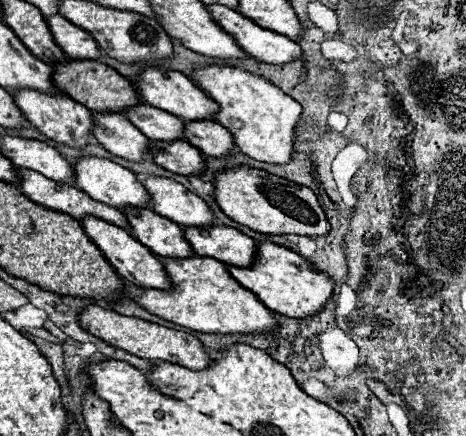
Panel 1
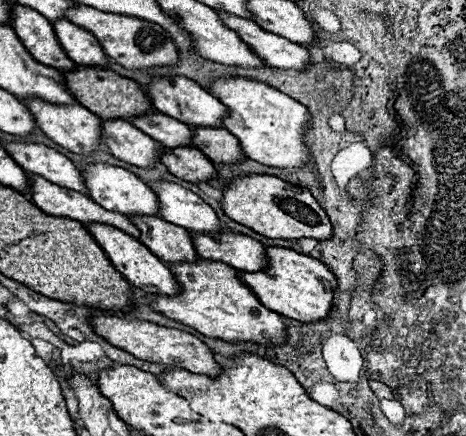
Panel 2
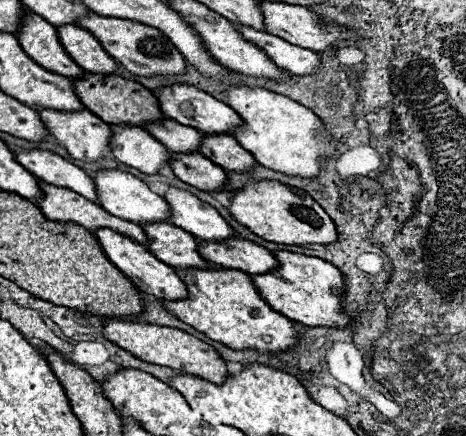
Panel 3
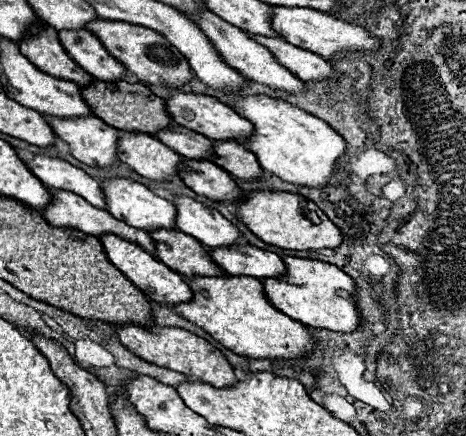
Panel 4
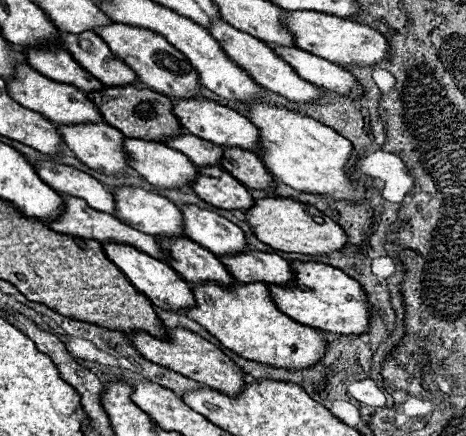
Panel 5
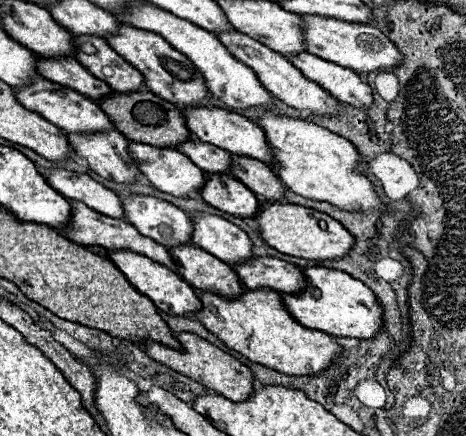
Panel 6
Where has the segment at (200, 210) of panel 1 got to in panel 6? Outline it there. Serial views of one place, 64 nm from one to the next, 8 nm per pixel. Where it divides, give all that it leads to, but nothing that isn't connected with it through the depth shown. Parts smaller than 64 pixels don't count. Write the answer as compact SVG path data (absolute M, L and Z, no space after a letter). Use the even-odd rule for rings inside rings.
M202 212L198 218L192 218L192 224L194 224L192 234L194 244L204 248L218 260L234 266L254 258L252 240L244 230L240 230L232 222Z

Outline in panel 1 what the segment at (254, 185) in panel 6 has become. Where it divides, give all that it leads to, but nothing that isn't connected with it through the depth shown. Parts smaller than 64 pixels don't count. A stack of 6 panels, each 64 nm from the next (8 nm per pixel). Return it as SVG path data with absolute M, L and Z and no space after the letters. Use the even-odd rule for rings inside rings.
M196 120L196 122L184 122L186 132L184 138L196 146L202 154L214 156L214 158L224 158L232 154L232 134L222 128L220 124L212 120Z

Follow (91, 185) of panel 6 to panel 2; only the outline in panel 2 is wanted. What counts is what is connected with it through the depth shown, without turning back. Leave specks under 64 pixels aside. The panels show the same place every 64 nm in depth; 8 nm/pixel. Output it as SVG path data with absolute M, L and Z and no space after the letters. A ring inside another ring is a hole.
M10 142L4 148L26 172L38 174L52 184L90 196L82 172L60 152L42 144L22 144L22 142Z

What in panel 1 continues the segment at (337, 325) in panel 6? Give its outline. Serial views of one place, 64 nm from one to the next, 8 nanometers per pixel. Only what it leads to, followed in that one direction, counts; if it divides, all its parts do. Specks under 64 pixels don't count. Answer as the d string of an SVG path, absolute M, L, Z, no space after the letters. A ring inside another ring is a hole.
M258 242L256 264L252 268L228 266L228 270L246 290L254 292L258 300L264 302L272 312L284 316L292 318L316 316L316 312L322 312L326 302L332 298L334 280L326 272L314 268L314 264L310 264L300 254L272 242Z

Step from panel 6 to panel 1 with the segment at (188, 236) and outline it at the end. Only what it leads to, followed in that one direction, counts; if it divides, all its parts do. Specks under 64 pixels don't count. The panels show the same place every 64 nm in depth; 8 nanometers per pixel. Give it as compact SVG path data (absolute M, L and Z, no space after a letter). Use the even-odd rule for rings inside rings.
M86 156L86 158L80 158L76 164L74 164L74 170L76 170L76 184L80 186L80 190L84 190L92 200L98 200L106 206L112 206L112 208L126 208L126 206L132 206L132 208L150 208L150 196L146 192L146 188L138 182L136 174L130 172L128 168L116 164L116 162L110 162L106 158L94 158L94 156Z

